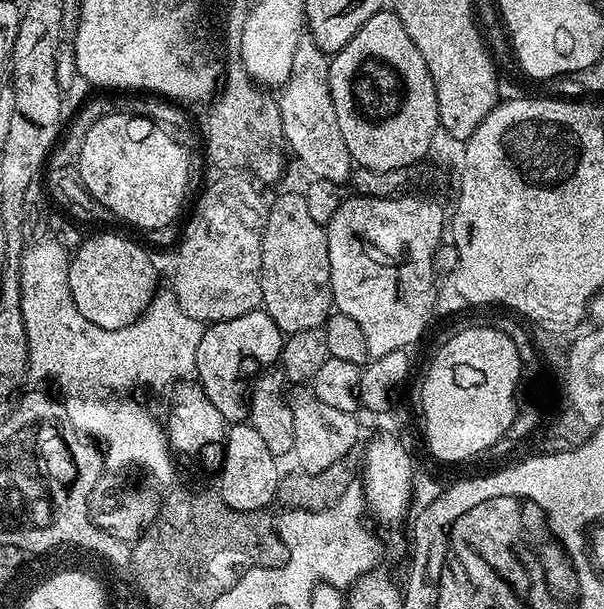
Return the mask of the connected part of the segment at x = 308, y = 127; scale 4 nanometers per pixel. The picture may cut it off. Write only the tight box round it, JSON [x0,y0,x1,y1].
[278,35,350,186]

